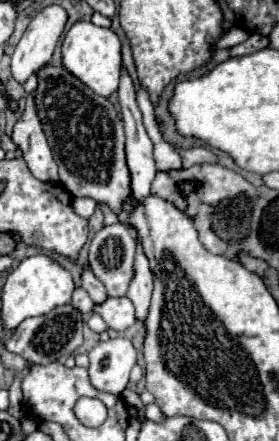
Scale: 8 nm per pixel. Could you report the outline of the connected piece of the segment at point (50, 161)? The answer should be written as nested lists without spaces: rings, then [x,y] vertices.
[[[28,95],[26,109],[22,111],[20,121],[14,125],[14,131],[10,137],[16,143],[16,147],[22,151],[22,157],[36,179],[46,183],[58,181],[58,165],[52,157],[46,135],[36,117],[32,95]]]

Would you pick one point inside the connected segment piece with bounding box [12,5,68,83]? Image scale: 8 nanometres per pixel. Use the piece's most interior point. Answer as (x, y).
(38, 43)

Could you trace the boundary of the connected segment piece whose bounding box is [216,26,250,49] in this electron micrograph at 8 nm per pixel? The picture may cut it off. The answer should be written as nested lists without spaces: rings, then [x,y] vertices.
[[[232,27],[230,33],[226,33],[218,43],[216,43],[216,49],[226,49],[226,47],[234,47],[238,43],[242,43],[248,39],[250,33],[244,31],[241,27]]]

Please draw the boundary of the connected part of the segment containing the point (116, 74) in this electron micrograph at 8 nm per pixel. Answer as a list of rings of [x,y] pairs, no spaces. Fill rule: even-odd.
[[[90,21],[74,23],[62,45],[62,65],[68,71],[72,71],[72,75],[76,75],[94,93],[110,97],[114,91],[118,91],[122,71],[122,41],[112,29],[98,27]]]

